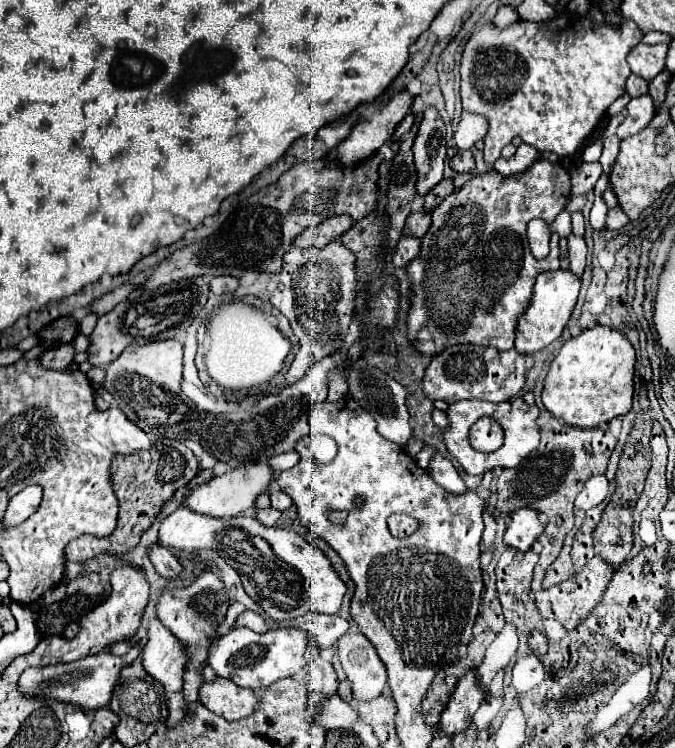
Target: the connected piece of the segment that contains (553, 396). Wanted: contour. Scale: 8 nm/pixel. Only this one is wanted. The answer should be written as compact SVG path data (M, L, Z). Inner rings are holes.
M604 325L588 327L578 337L568 339L552 361L544 381L542 401L552 415L562 417L568 425L594 429L632 409L634 365L634 347L618 329Z

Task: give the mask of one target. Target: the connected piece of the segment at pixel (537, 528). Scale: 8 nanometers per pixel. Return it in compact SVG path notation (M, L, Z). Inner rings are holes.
M522 507L512 513L512 523L506 529L504 541L508 547L526 551L542 535L542 529L544 525L538 517L538 511L532 507Z

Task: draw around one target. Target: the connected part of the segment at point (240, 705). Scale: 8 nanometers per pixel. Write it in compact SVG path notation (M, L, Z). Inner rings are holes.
M216 679L214 683L204 683L200 689L200 699L206 709L224 717L226 721L236 721L252 715L260 705L260 695L234 685L230 679Z

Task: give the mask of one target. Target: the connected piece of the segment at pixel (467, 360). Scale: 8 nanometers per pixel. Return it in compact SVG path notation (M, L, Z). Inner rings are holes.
M450 345L440 355L436 355L432 359L432 363L428 365L426 375L424 375L424 395L432 401L442 399L446 403L454 403L458 399L484 399L484 401L500 403L500 401L508 401L514 395L518 395L522 391L524 383L526 383L526 357L522 357L522 353L518 353L516 349L502 353L502 351L490 349L490 347Z

